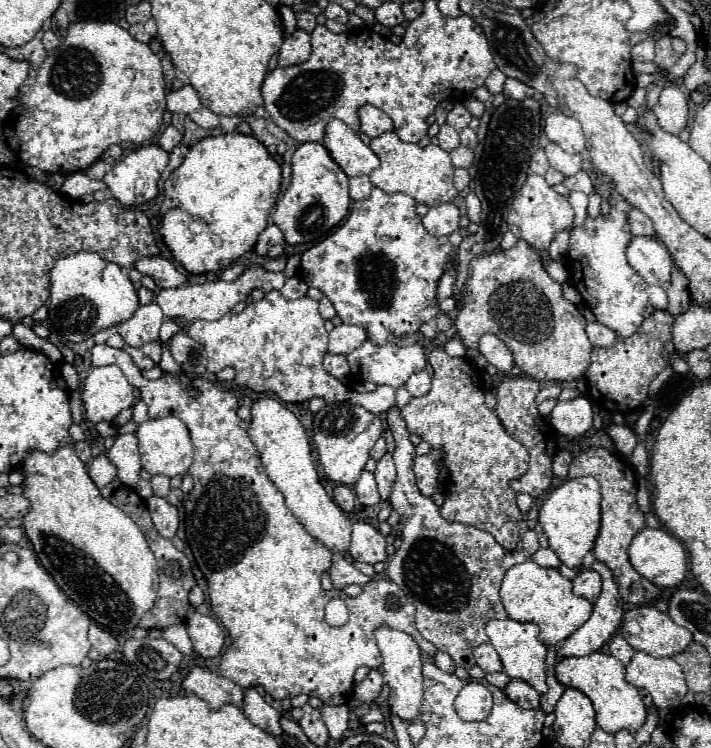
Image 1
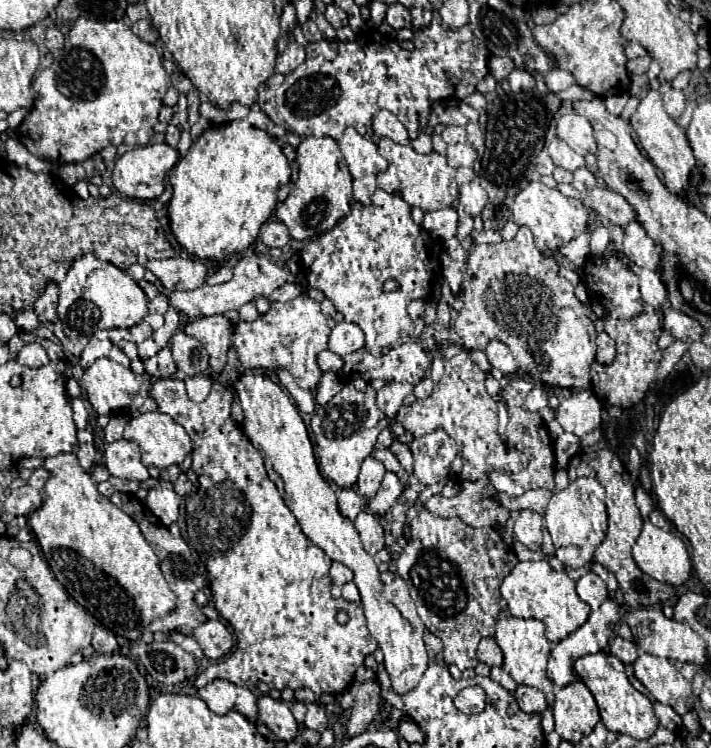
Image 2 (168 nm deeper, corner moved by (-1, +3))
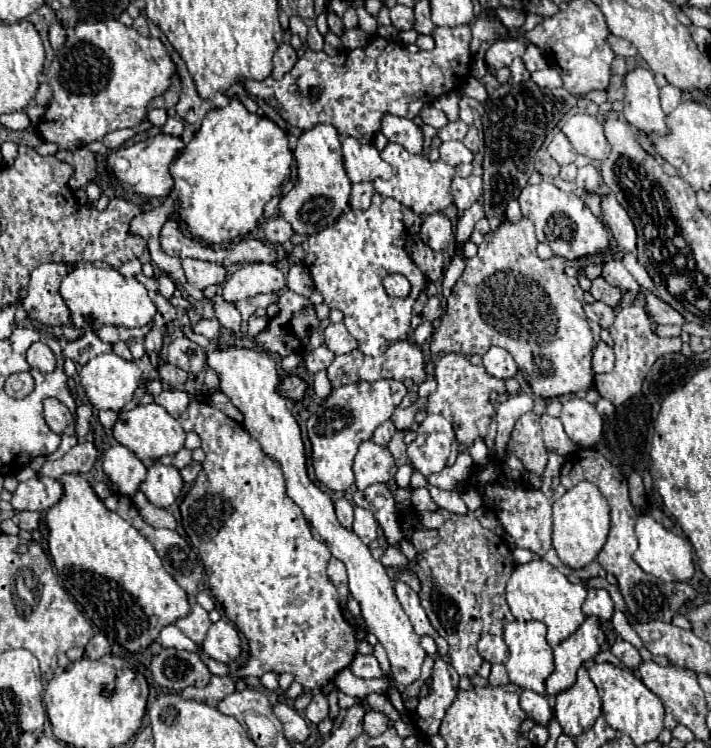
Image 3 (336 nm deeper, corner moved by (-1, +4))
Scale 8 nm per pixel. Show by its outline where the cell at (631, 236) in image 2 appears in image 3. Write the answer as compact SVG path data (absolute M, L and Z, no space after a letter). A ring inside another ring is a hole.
M610 193L610 195L602 197L602 209L604 209L604 219L606 219L616 243L636 255L636 229L634 229L632 219L624 211L624 207Z

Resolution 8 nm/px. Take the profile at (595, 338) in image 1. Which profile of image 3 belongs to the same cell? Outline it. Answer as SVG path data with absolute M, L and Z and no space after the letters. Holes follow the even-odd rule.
M600 341L600 343L594 347L592 369L594 369L596 373L608 373L608 371L612 371L612 367L614 367L614 349L612 349L608 343Z

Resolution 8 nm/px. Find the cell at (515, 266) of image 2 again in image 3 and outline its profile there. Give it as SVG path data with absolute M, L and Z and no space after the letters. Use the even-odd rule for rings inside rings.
M524 217L514 225L502 223L494 235L484 235L484 243L478 247L478 255L474 259L466 259L466 269L448 297L448 307L440 327L432 335L430 351L432 355L484 355L492 345L498 345L514 357L518 369L528 379L534 395L548 399L588 391L594 385L594 373L590 365L594 339L590 323L582 313L584 291L580 289L576 277L568 277L564 273L562 257L542 261L536 255L536 245L538 241L534 235L534 227Z

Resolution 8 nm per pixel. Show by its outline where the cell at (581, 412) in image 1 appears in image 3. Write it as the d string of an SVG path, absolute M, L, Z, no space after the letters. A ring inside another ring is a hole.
M572 397L562 407L562 425L566 435L582 447L594 447L602 435L602 417L596 407L582 397Z

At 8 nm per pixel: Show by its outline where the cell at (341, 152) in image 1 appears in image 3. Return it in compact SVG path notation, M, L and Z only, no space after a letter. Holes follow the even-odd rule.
M346 137L342 139L342 157L346 173L352 183L374 181L378 177L382 179L392 177L392 167L386 161L382 161L374 145L362 145L358 139Z

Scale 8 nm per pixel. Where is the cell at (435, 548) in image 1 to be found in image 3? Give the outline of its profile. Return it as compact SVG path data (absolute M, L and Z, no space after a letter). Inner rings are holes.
M452 515L438 533L440 543L418 553L412 571L420 581L420 603L432 627L450 645L450 663L458 675L472 677L482 665L482 657L476 651L478 639L484 633L502 635L504 625L514 619L504 597L504 587L516 563L504 539L484 529L474 517Z

